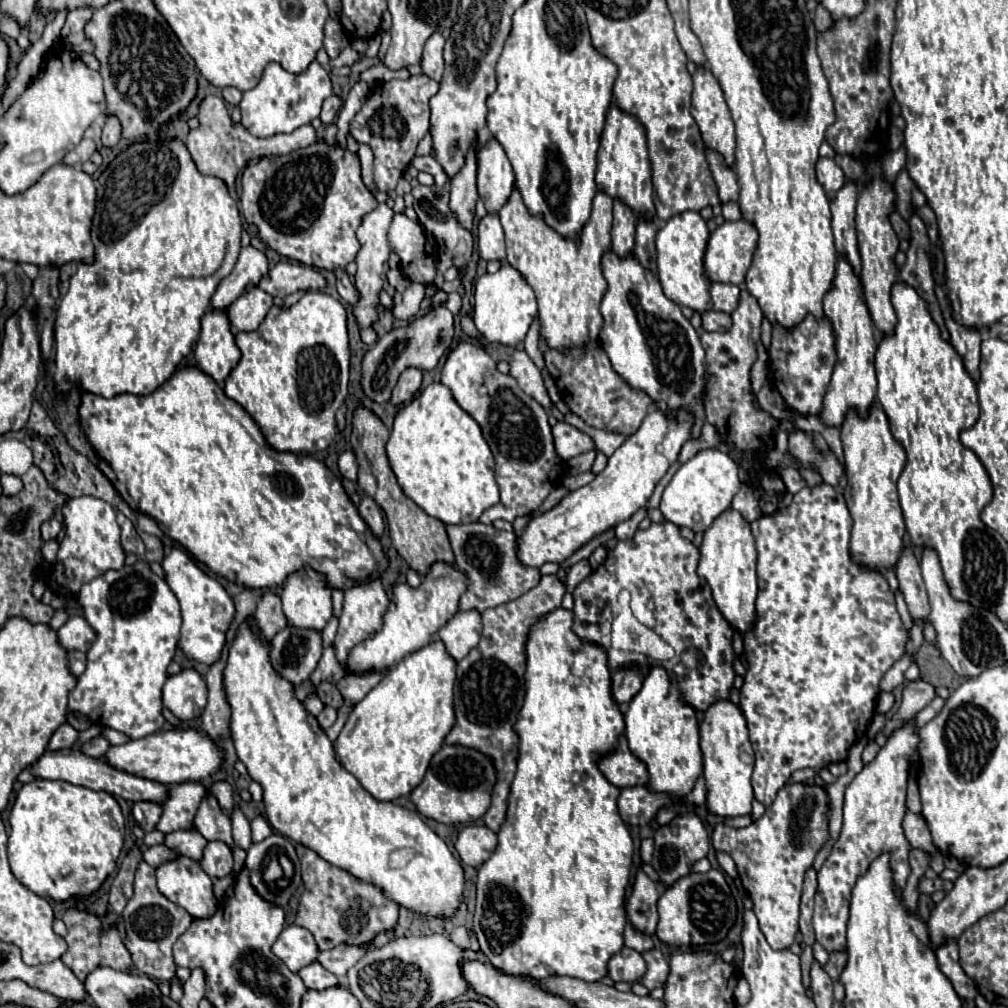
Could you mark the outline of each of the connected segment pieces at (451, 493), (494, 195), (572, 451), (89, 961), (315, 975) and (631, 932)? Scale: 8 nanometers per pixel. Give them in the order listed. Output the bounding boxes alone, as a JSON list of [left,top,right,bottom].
[[386,382,500,524],[478,138,514,212],[552,422,594,460],[62,908,132,980],[298,962,338,990],[624,922,654,952]]

